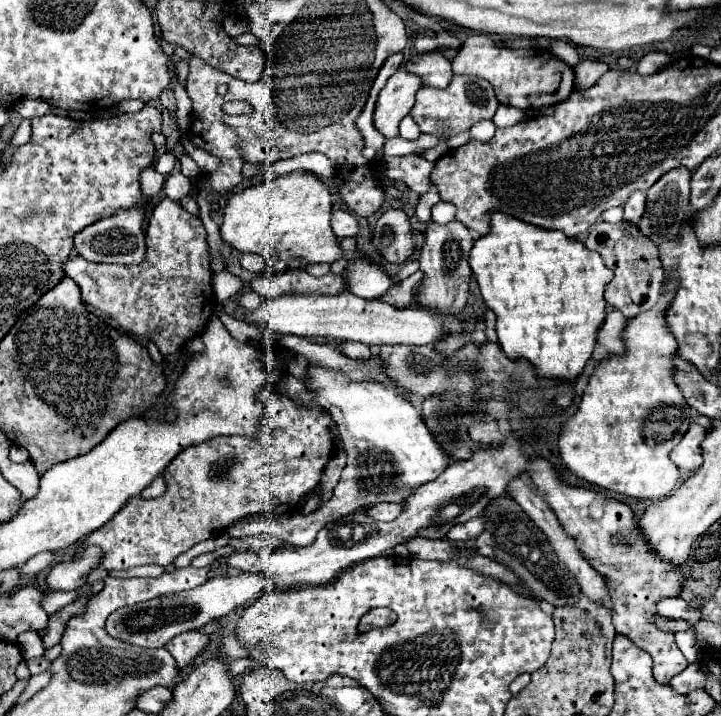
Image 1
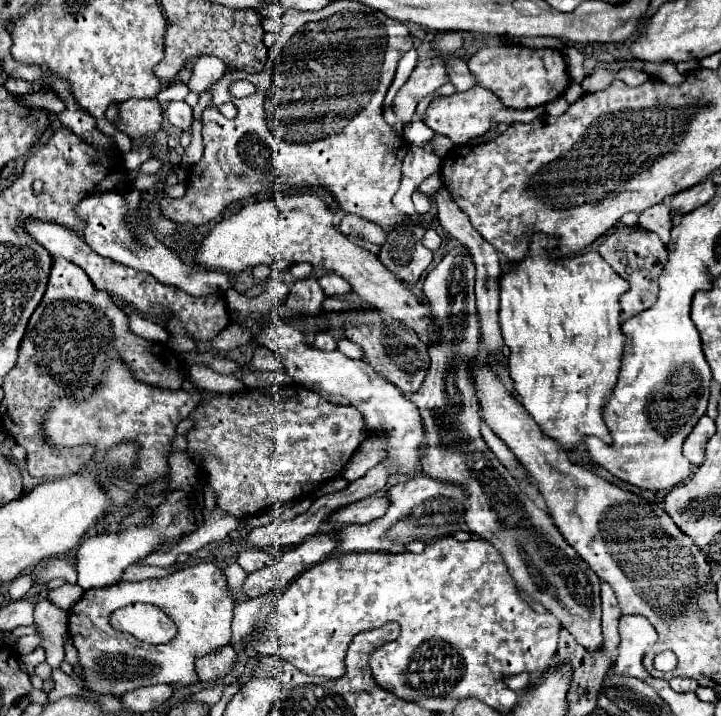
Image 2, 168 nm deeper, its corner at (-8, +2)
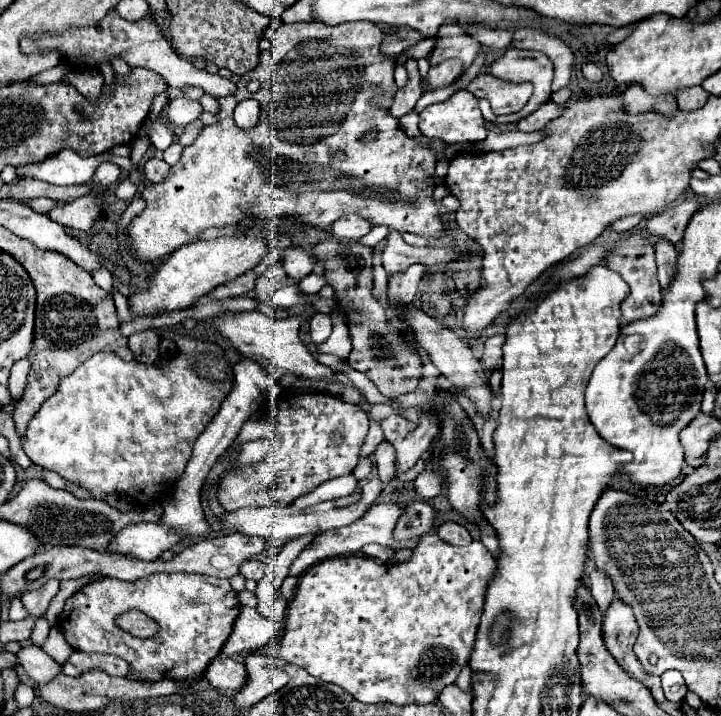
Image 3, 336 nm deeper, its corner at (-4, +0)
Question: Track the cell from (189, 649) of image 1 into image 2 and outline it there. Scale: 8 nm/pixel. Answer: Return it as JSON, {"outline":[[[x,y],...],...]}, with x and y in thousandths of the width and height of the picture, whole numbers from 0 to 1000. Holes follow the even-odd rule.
{"outline":[[[311,901],[291,915],[272,918],[272,940],[280,951],[311,946],[327,926],[327,909],[322,901]]]}

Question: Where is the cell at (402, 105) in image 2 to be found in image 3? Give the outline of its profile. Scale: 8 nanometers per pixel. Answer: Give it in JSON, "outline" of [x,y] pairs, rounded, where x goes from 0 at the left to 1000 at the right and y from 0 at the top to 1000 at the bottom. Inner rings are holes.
{"outline":[[[632,82],[613,85],[610,91],[596,94],[596,102],[594,102],[594,124],[619,122],[619,119],[630,116],[638,105],[641,105],[641,88],[638,85],[632,85]]]}

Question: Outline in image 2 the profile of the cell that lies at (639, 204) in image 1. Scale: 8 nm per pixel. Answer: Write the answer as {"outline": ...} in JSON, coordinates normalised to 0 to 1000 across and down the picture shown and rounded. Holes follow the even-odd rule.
{"outline":[[[915,284],[915,286],[907,286],[907,289],[896,292],[896,295],[890,295],[888,306],[885,306],[885,314],[893,317],[893,320],[904,320],[926,342],[926,331],[929,331],[929,320],[932,320],[929,286]]]}

